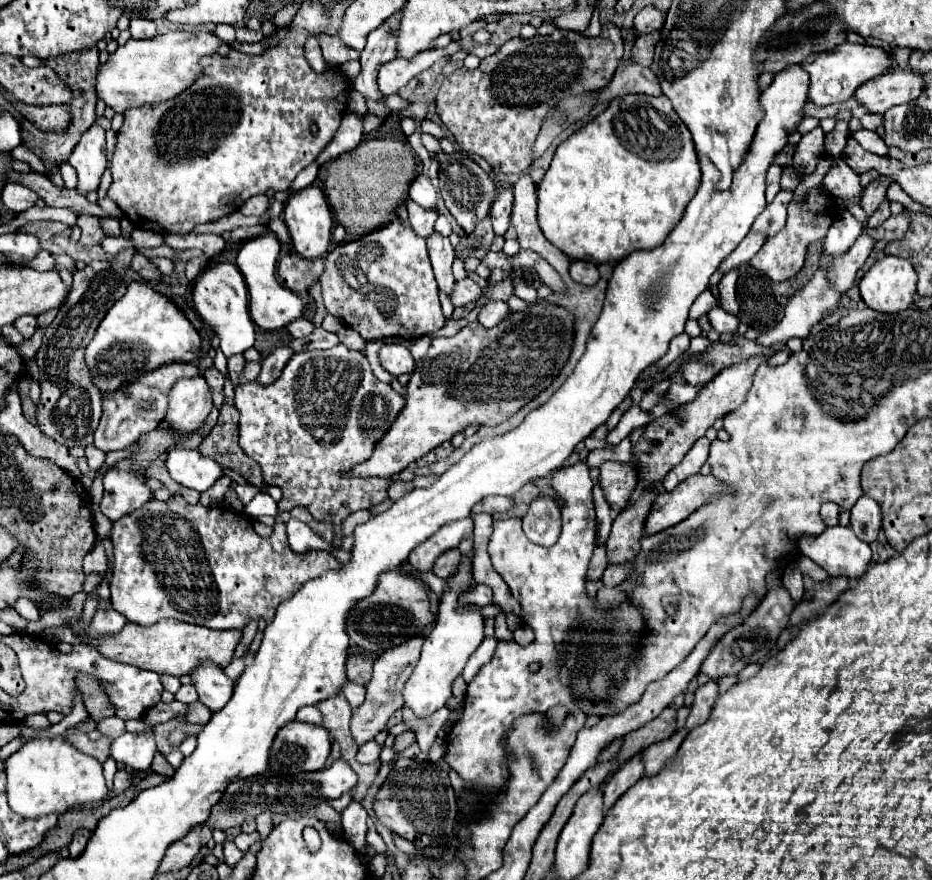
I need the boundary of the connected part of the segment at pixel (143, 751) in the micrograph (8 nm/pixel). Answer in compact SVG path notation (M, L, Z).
M125 732L123 736L115 738L111 744L111 758L121 768L131 768L133 772L149 772L153 756L155 756L155 740L153 732L133 736Z

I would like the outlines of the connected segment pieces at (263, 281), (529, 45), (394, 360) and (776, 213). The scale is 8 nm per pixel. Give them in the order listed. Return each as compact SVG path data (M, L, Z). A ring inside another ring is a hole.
M265 232L263 236L245 240L237 254L237 268L245 276L245 284L249 288L249 314L257 326L263 330L279 330L285 328L291 320L303 316L305 300L301 294L285 288L277 280L277 260L279 260L281 244L273 232Z
M607 22L601 24L601 34L597 38L583 36L573 30L555 30L549 36L533 36L533 38L511 38L501 48L483 58L479 68L467 70L459 68L451 76L447 76L437 92L435 104L441 122L449 128L455 142L469 154L485 158L495 174L519 174L527 170L533 162L531 146L541 130L543 118L553 110L559 98L567 98L571 94L585 94L591 90L605 88L623 56L623 38L621 28Z
M383 344L379 350L379 364L393 376L411 372L415 368L411 352L401 344Z
M781 190L775 200L771 204L767 204L767 208L757 216L757 220L753 222L751 232L759 232L767 238L773 238L783 226L785 226L785 218L787 218L787 204L791 200L793 192L789 190Z

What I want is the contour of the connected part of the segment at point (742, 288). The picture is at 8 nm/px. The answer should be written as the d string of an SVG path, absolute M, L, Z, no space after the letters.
M815 242L811 246L811 254L807 256L807 264L803 266L803 270L799 272L799 276L787 280L787 282L773 282L769 280L765 274L757 272L755 268L751 266L739 266L741 274L739 274L739 280L737 280L737 302L739 302L739 320L743 324L747 324L749 328L755 328L757 332L767 332L767 330L773 330L781 318L783 318L783 310L785 310L785 300L791 292L799 290L801 284L805 282L805 276L811 276L813 270L817 268L817 252L819 252L819 246L821 242Z

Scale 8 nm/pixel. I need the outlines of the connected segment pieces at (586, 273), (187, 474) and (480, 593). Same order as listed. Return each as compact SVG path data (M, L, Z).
M573 260L571 262L571 278L579 284L585 284L585 286L593 286L597 280L599 280L599 270L593 262L585 262L585 260Z
M173 448L167 454L165 464L175 482L197 492L205 492L207 488L211 488L225 472L225 468L219 466L219 462L199 454L199 450Z
M479 584L475 590L467 592L465 598L467 598L467 602L471 602L471 604L487 606L487 604L493 602L493 590L491 590L487 584Z

